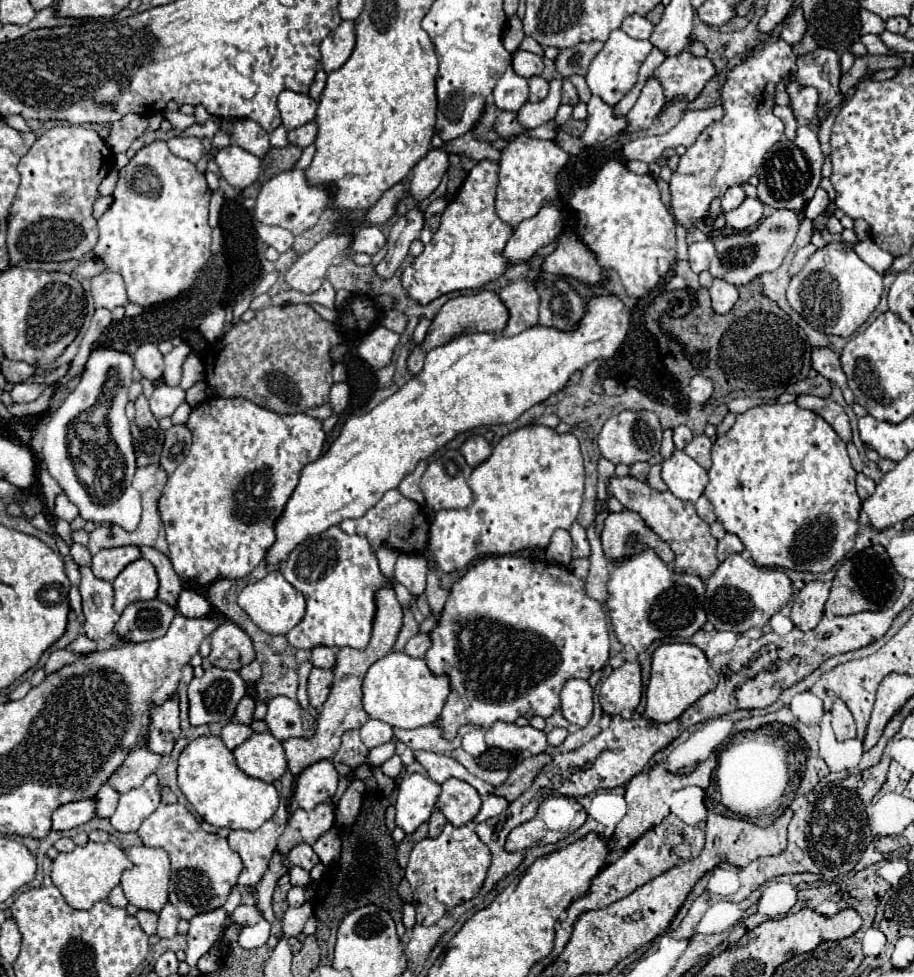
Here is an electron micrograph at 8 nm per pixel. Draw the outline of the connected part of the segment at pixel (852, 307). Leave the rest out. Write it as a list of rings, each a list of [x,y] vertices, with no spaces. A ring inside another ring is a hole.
[[[830,243],[828,247],[818,249],[804,269],[792,277],[786,295],[790,307],[816,331],[850,337],[878,307],[882,291],[882,275],[878,271],[868,267],[854,251],[844,249],[842,243]]]

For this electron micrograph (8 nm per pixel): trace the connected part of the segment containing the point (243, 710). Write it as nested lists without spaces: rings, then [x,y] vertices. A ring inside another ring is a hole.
[[[244,695],[242,701],[238,703],[238,709],[236,709],[236,719],[244,725],[250,725],[252,723],[252,713],[254,713],[254,699],[250,695]]]

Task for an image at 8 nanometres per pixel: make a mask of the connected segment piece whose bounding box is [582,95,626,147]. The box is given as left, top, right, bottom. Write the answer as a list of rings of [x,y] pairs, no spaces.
[[[592,95],[588,105],[588,117],[586,117],[586,131],[582,135],[582,143],[586,147],[594,147],[604,143],[606,139],[612,139],[620,133],[620,129],[624,129],[626,119],[618,119],[612,115],[612,107],[608,107],[604,101],[600,101],[600,97]]]

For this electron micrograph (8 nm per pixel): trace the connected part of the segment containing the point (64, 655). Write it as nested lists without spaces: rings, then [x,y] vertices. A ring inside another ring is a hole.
[[[56,649],[56,651],[50,653],[44,669],[46,669],[46,673],[54,673],[54,671],[58,671],[60,667],[76,661],[76,657],[78,657],[78,655],[72,653],[72,651],[68,651],[68,649]]]

